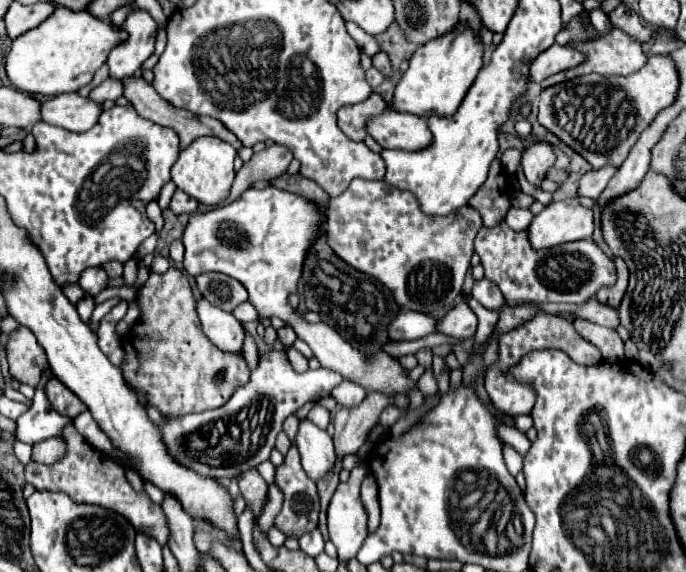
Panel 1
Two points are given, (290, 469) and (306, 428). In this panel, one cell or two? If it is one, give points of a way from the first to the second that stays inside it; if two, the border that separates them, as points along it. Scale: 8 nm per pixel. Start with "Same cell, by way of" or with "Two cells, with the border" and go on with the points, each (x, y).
Two cells, with the border (295, 444), (298, 448), (304, 471), (310, 476), (311, 480), (316, 482)

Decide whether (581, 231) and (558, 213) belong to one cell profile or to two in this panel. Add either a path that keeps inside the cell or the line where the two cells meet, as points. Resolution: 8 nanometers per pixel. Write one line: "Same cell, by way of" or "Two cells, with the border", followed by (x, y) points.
Same cell, by way of (566, 227)

